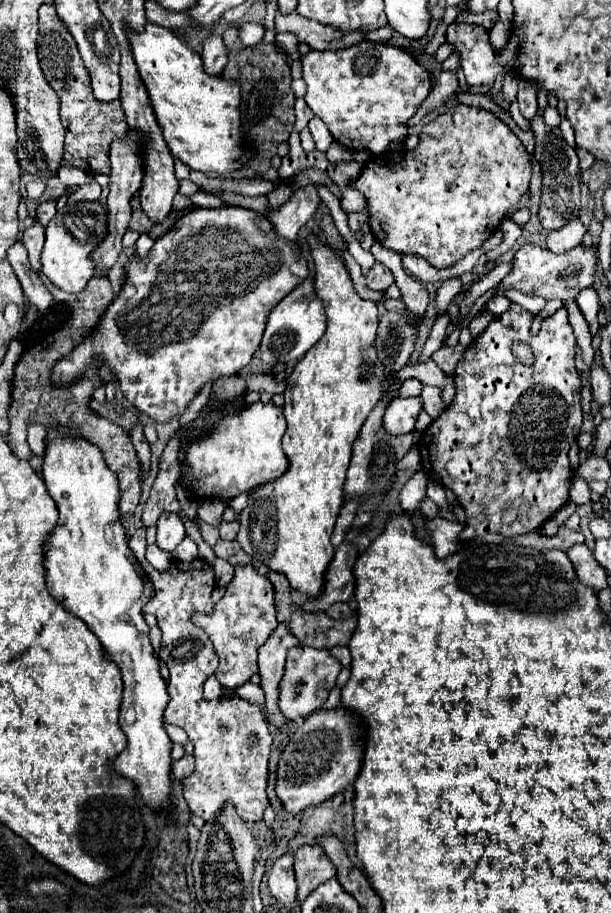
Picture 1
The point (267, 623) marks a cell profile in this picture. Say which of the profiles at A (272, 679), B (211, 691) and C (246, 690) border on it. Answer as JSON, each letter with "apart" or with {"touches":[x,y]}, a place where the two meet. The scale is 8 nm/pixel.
{"A":{"touches":[263,644]},"B":{"touches":[217,680]},"C":{"touches":[242,684]}}

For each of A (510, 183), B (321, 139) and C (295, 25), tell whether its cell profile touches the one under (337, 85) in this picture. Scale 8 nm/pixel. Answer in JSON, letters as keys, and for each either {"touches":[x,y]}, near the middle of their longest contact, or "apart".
{"A":{"touches":[380,154]},"B":{"touches":[325,126]},"C":{"touches":[336,49]}}

